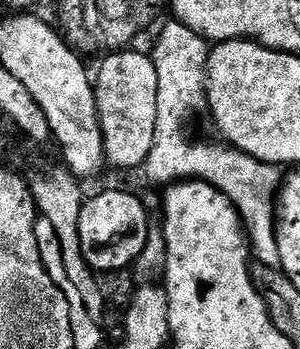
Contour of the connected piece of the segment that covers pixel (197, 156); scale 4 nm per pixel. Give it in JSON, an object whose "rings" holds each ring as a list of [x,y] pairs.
{"rings":[[[177,19],[162,29],[152,56],[156,67],[158,90],[156,91],[156,139],[148,155],[144,172],[154,181],[177,183],[183,179],[207,181],[216,187],[238,209],[243,226],[248,230],[250,252],[253,260],[264,267],[273,269],[280,266],[278,231],[276,228],[276,198],[284,180],[279,166],[266,165],[255,157],[242,153],[225,143],[205,145],[202,141],[189,141],[182,130],[182,120],[190,108],[204,97],[206,59],[211,46],[206,38],[192,31]]]}

